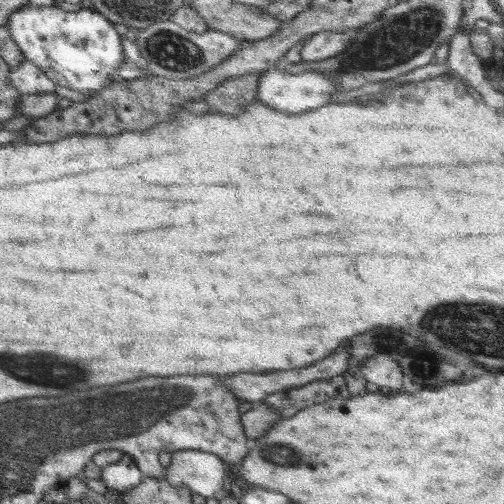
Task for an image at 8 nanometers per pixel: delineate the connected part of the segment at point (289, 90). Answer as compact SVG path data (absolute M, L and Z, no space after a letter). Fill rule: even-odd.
M275 67L265 71L260 78L255 100L268 104L286 113L303 113L324 107L330 104L330 96L338 90L338 82L332 76L324 72L303 72L294 74L285 71L284 68Z

